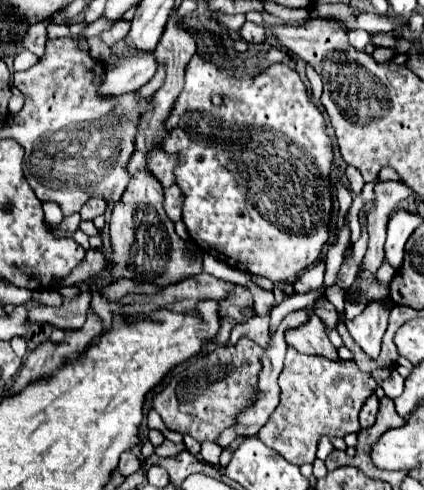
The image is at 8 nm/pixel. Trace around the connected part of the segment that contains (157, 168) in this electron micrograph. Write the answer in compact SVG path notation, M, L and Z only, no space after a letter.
M145 151L145 169L149 169L149 173L153 173L153 177L157 177L157 181L161 181L163 187L169 187L175 183L173 179L173 167L177 165L177 157L169 157L167 153L161 151Z

